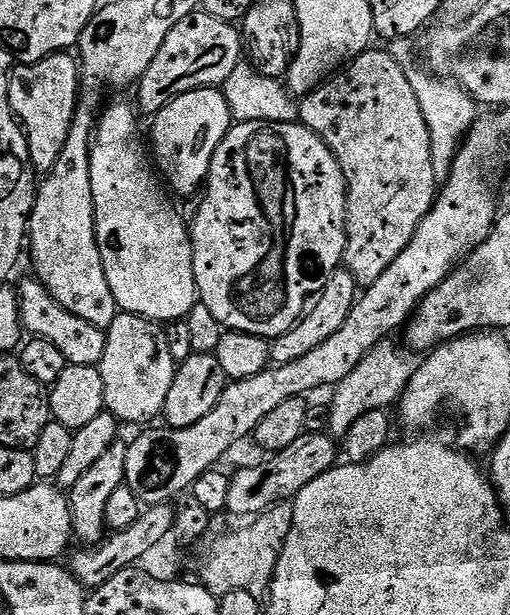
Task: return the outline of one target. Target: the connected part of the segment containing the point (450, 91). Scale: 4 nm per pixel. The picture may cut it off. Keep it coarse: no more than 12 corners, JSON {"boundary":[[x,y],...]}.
{"boundary":[[408,69],[430,131],[437,182],[478,116],[478,103],[448,79]]}

